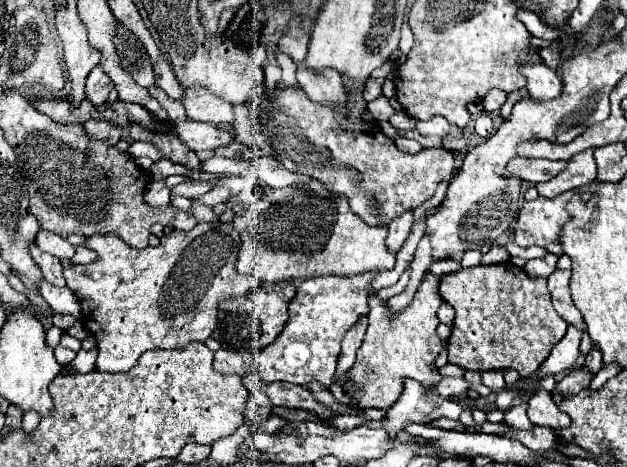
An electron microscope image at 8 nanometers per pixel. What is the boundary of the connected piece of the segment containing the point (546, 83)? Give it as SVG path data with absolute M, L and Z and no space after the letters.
M524 65L522 75L528 79L530 97L536 101L550 101L562 95L562 79L546 65Z

